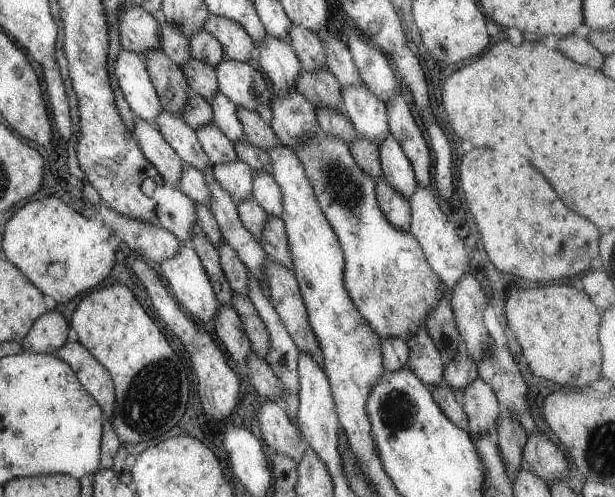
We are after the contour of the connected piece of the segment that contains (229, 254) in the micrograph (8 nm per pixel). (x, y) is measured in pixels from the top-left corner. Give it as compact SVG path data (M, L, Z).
M223 241L223 244L219 244L219 248L216 248L220 256L220 264L222 266L225 278L229 282L230 287L234 294L239 294L239 296L247 296L249 292L249 277L247 267L239 260L237 252Z

